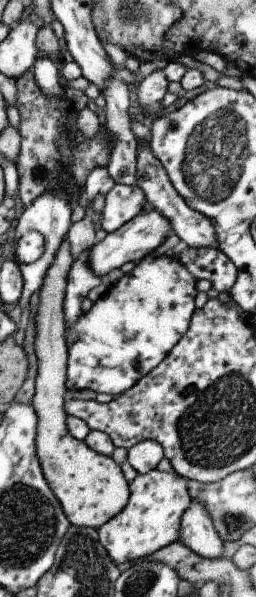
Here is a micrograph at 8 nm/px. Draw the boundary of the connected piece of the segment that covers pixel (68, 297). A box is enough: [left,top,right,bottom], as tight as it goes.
[62,251,101,332]

